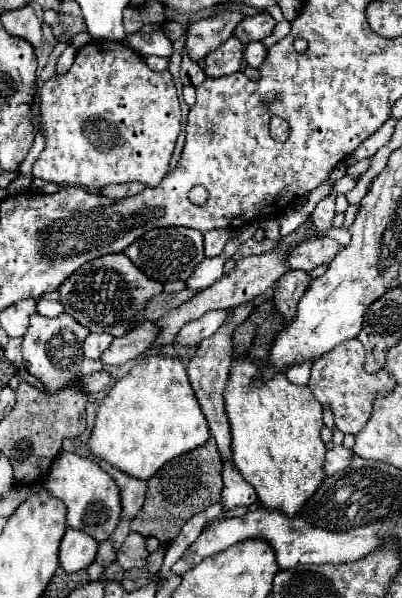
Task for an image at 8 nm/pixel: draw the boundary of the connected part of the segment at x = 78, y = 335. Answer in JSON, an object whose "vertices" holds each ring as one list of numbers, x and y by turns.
{"vertices":[[33,314,27,334,23,336,25,368,29,370,29,374,37,376,49,392,63,388,71,378,75,378,75,374,69,368,77,366,83,360,81,344,87,338,87,334,89,330,79,322,75,322,69,314,59,314,57,318,45,318,45,316]]}

